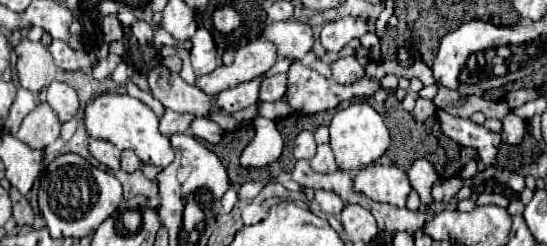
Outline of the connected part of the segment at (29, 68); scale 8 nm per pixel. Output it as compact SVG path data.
M21 38L17 44L17 70L19 84L37 94L37 90L49 86L55 80L55 64L53 56L41 42L31 42L29 38Z

